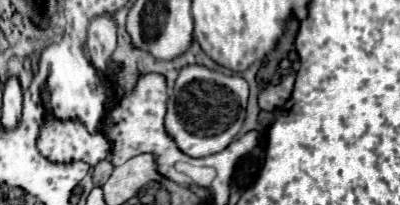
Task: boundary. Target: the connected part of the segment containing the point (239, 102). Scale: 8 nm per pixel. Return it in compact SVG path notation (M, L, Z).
M185 66L173 88L173 98L167 104L165 128L177 146L193 158L209 156L225 150L239 134L245 122L249 86L237 74L223 74L207 66Z

